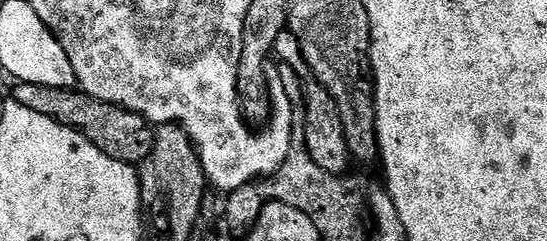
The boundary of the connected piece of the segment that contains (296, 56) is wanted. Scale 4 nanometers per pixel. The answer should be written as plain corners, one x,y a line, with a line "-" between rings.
283,30
280,33
274,47
274,54
304,81
305,114
302,114
302,120
306,124
306,148
310,156
316,161
318,168
337,176
343,175
345,173
343,170
347,168
348,162
353,161
353,156
348,151
344,122
340,118
335,100
330,96
330,92
326,92
324,85
317,80
314,72
306,64
306,56
302,56
302,44
298,44
291,30

